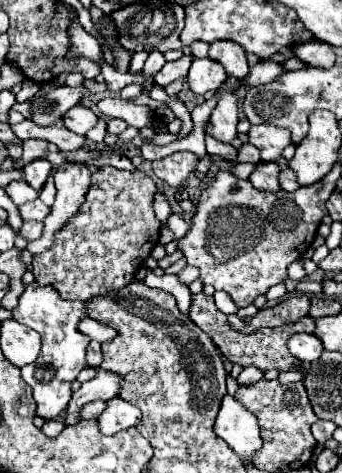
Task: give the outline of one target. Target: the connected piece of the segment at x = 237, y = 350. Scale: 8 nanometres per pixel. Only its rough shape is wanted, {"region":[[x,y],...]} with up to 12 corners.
{"region":[[193,295],[191,321],[241,367],[303,369],[287,349],[291,335],[313,331],[311,317],[239,333],[213,297]]}

